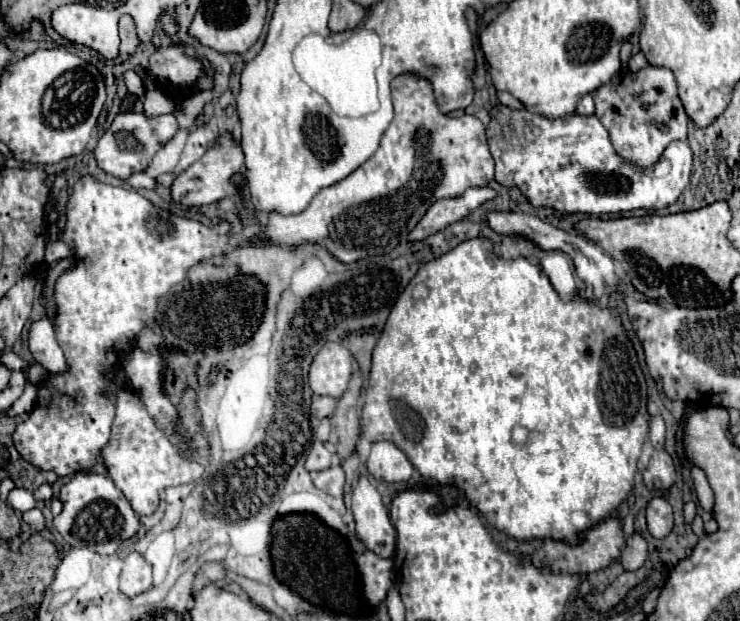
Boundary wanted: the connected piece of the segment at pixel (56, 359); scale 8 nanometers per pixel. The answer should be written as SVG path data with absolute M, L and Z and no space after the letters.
M42 319L36 321L30 329L30 351L34 355L34 359L44 365L44 369L48 373L66 373L68 369L68 361L58 345L56 333L54 333L54 325L50 319Z

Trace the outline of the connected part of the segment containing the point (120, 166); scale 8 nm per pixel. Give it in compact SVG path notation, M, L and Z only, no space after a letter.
M120 113L116 115L112 127L100 137L98 145L94 147L94 157L98 161L98 167L106 173L128 179L132 173L142 171L146 163L154 157L154 153L168 143L174 133L178 131L178 121L174 115L158 115L154 119L148 119L144 113Z

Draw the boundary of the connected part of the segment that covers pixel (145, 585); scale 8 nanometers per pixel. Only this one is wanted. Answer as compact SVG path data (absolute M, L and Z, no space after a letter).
M128 553L124 557L120 573L120 591L126 597L136 597L152 587L152 567L144 561L140 553Z

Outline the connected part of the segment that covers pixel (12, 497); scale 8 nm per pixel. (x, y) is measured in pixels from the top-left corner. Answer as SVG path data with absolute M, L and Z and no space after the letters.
M12 489L10 495L8 495L8 501L12 503L12 507L14 507L16 511L22 511L22 513L36 507L34 495L32 495L30 491L26 491L26 489Z

